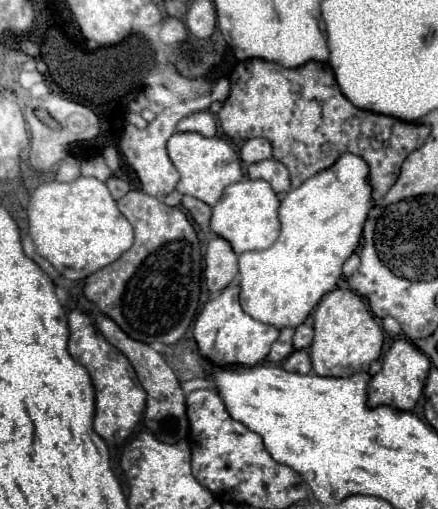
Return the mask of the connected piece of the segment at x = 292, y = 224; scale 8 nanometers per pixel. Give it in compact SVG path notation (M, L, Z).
M349 152L299 188L289 190L279 206L281 234L277 242L267 250L239 254L241 308L255 320L277 328L301 326L321 296L335 288L341 266L359 248L371 192L367 162Z

